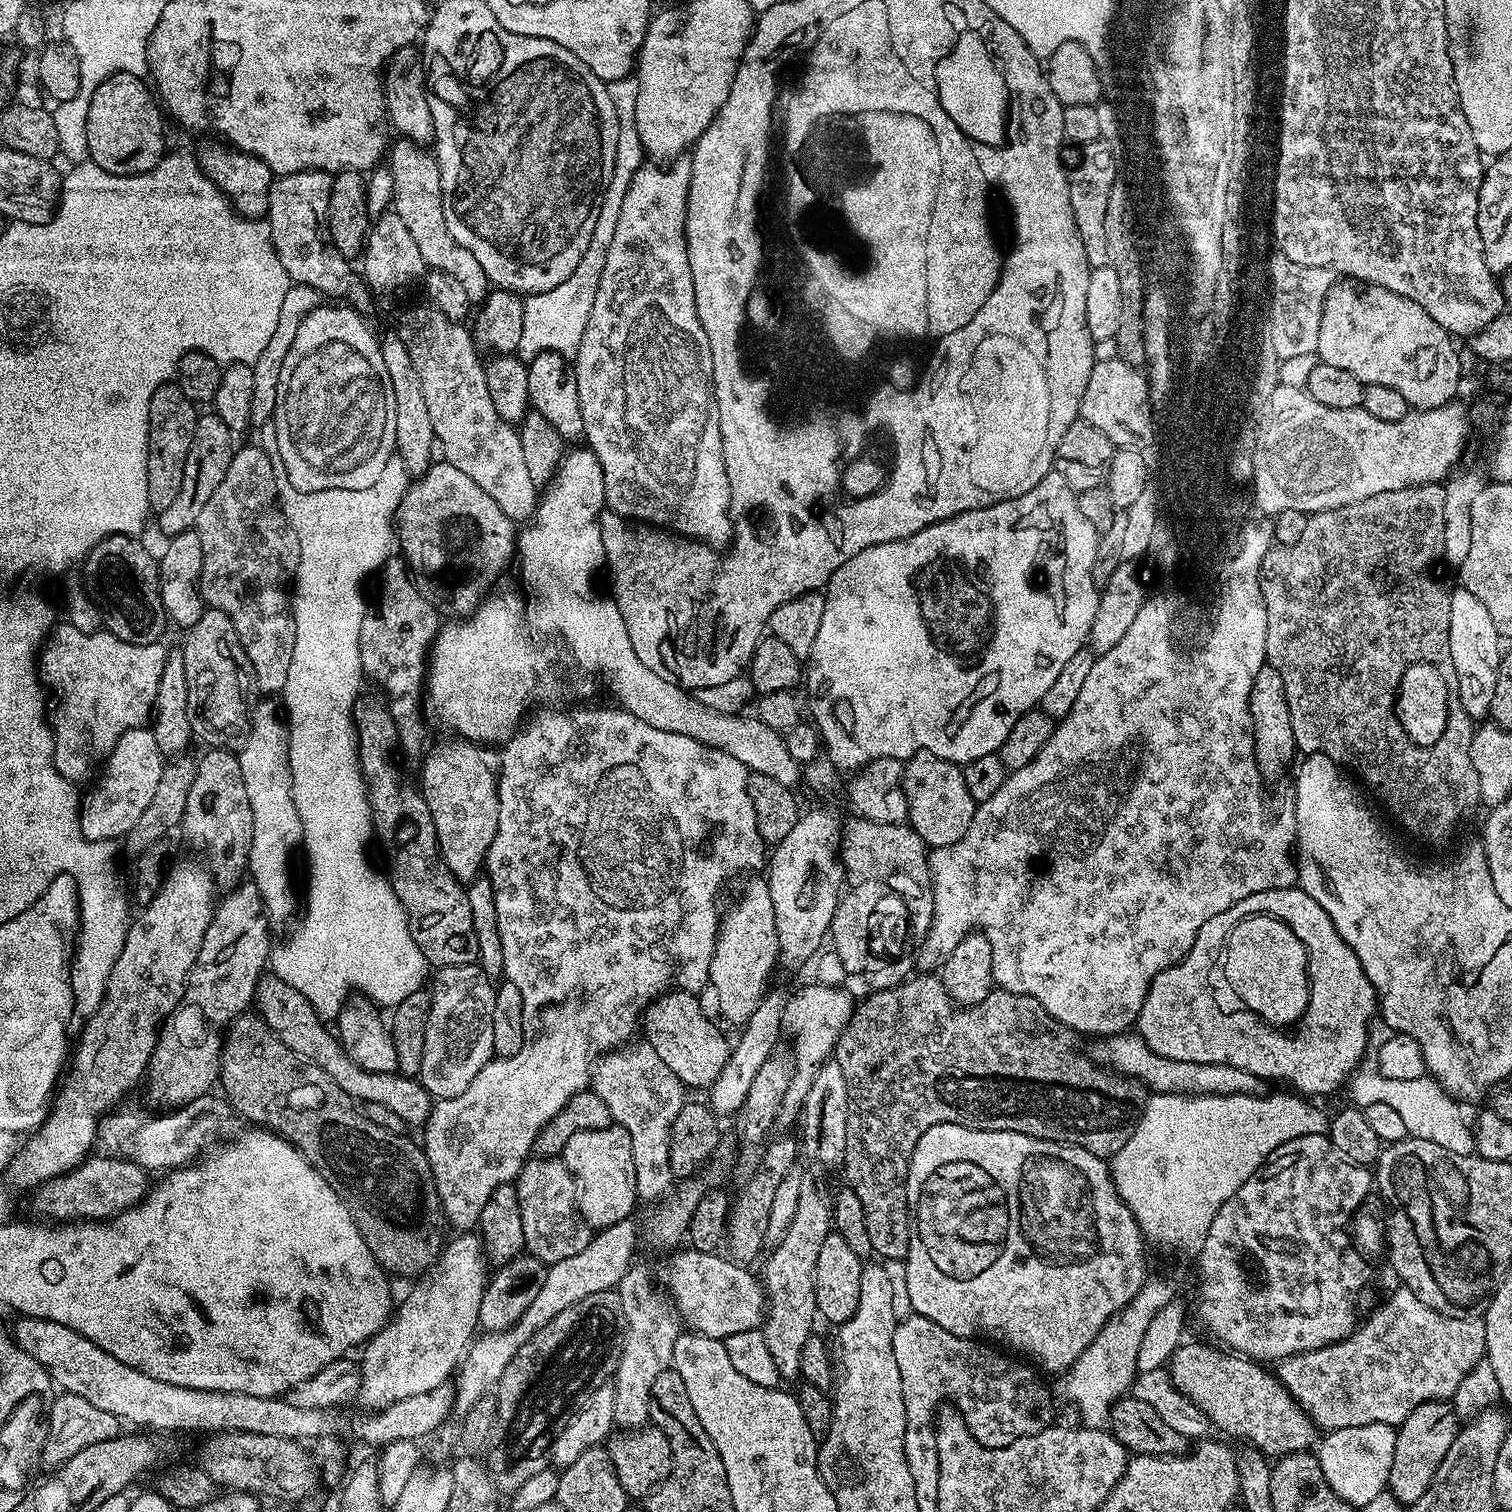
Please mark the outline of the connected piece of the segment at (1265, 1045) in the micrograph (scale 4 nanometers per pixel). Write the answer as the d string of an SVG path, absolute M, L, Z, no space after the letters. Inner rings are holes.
M1298 886L1290 888L1271 888L1258 894L1250 894L1250 898L1242 898L1234 906L1230 906L1222 914L1214 914L1210 922L1205 922L1194 938L1194 946L1174 966L1162 970L1150 982L1150 990L1146 994L1146 1002L1142 1002L1142 1010L1134 1025L1138 1035L1147 1042L1150 1050L1167 1060L1174 1062L1198 1062L1199 1064L1220 1064L1220 1056L1216 1056L1216 1044L1240 1044L1236 1048L1236 1067L1244 1064L1244 1070L1260 1077L1261 1081L1280 1080L1285 1085L1296 1080L1297 1093L1304 1088L1312 1088L1312 1098L1316 1098L1316 1088L1328 1088L1332 1093L1343 1089L1350 1077L1357 1071L1356 1063L1364 1056L1368 1048L1368 1023L1378 1012L1376 991L1362 970L1362 962L1358 962L1358 954L1346 946L1342 934L1330 922L1330 914L1310 898ZM1264 913L1275 916L1286 924L1298 936L1308 955L1309 1002L1302 1017L1302 1023L1295 1029L1293 1036L1279 1027L1271 1027L1254 1013L1247 1010L1240 1012L1220 1012L1212 992L1208 989L1208 971L1212 963L1217 963L1225 946L1228 932L1237 924L1238 918L1258 916Z

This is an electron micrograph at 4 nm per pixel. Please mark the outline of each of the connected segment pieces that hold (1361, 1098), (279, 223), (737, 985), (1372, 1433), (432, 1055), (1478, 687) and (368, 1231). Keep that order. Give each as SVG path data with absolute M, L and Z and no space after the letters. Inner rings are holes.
M1379 1074L1373 1076L1351 1077L1348 1096L1355 1107L1363 1110L1366 1106L1374 1106L1374 1102L1386 1102L1402 1117L1409 1136L1426 1138L1430 1142L1438 1142L1438 1146L1446 1146L1454 1154L1471 1156L1474 1152L1474 1128L1464 1121L1464 1112L1459 1103L1453 1100L1431 1075L1425 1074L1413 1080L1395 1080Z
M311 168L294 174L276 176L270 186L267 221L270 238L292 284L305 284L320 292L321 297L345 296L347 303L361 314L368 314L374 297L367 284L352 269L345 256L338 254L328 233L328 203L333 173Z
M767 879L752 880L740 892L736 905L727 913L723 913L720 921L720 931L716 934L716 952L710 962L708 979L718 990L720 1002L720 1016L728 1019L730 1023L743 1026L748 1023L750 1014L764 999L769 991L768 979L772 976L772 967L777 967L780 947L778 946L778 930L774 926L774 902L770 902L770 890Z
M1367 1424L1349 1428L1333 1428L1319 1441L1318 1457L1326 1482L1347 1504L1362 1510L1366 1502L1378 1498L1388 1487L1390 1465L1394 1462L1396 1428L1390 1424Z
M479 963L455 964L439 969L436 981L430 984L432 1005L426 1022L426 1050L422 1054L419 1081L436 1100L449 1100L470 1082L474 1074L493 1059L494 1002L496 988L493 981L480 969Z
M1463 586L1450 595L1450 658L1454 658L1454 674L1458 674L1458 694L1466 714L1473 722L1488 716L1490 698L1494 698L1494 682L1498 678L1498 662L1502 655L1502 637L1494 626L1494 618L1486 606Z
M241 1014L231 1024L227 1025L226 1035L223 1037L220 1049L220 1079L218 1084L221 1089L224 1087L222 1089L223 1095L231 1104L232 1110L237 1117L244 1119L245 1116L246 1119L250 1120L248 1122L251 1125L259 1126L269 1132L275 1132L277 1136L289 1140L307 1158L309 1163L322 1174L322 1178L326 1178L326 1182L330 1182L330 1186L338 1194L338 1198L342 1198L342 1202L346 1202L346 1206L350 1210L362 1238L366 1238L366 1246L370 1246L370 1250L374 1254L376 1261L380 1263L381 1268L392 1274L397 1272L400 1276L416 1278L427 1273L432 1265L440 1259L442 1245L446 1240L446 1235L444 1236L445 1225L442 1223L442 1209L436 1183L434 1182L434 1174L423 1147L417 1141L415 1144L408 1134L400 1135L388 1132L382 1126L375 1125L370 1118L364 1115L363 1111L358 1107L357 1101L351 1100L342 1090L342 1086L338 1086L338 1082L330 1074L326 1074L326 1070L322 1070L316 1064L305 1060L294 1050L290 1050L290 1046L286 1046L286 1042L282 1042L282 1038L278 1038L278 1034L274 1034L272 1027L261 1019L258 1014Z

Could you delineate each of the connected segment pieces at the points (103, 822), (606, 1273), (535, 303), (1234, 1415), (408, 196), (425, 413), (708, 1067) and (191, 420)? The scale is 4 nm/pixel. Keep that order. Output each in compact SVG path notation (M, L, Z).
M151 727L135 728L122 734L99 773L100 781L99 776L95 781L96 789L89 796L85 795L80 805L80 829L85 840L119 841L127 836L134 822L142 818L158 787L158 778L162 778L165 763Z
M626 1219L617 1224L611 1224L609 1228L601 1228L593 1235L586 1250L574 1254L574 1258L562 1258L562 1262L547 1265L548 1273L546 1282L542 1282L542 1290L538 1290L534 1302L526 1306L522 1318L516 1325L507 1328L505 1332L493 1332L473 1339L458 1369L460 1384L458 1383L455 1389L454 1407L457 1413L468 1412L474 1406L474 1402L489 1395L502 1378L502 1372L507 1363L514 1358L514 1354L556 1314L561 1314L562 1310L574 1306L575 1303L581 1302L590 1295L615 1289L619 1285L620 1279L634 1264L632 1255L636 1252L636 1228L632 1223L631 1219Z
M635 75L607 81L607 85L610 102L614 104L614 110L618 114L618 147L614 149L614 174L610 174L610 186L606 186L602 206L598 210L598 222L594 222L594 230L590 233L590 246L586 246L586 254L582 254L578 266L574 266L574 274L570 274L566 282L554 286L554 290L542 290L524 296L522 338L518 341L516 352L519 359L525 362L543 352L557 352L569 362L575 361L578 346L582 346L586 322L590 322L598 278L602 278L602 270L606 266L606 253L610 250L610 241L614 238L615 227L618 226L618 214L622 214L622 198L626 198L632 176L646 160L642 138L638 138L638 122L634 118L634 106L638 106L638 82Z
M1181 1343L1166 1369L1174 1386L1207 1414L1212 1426L1232 1436L1245 1436L1253 1449L1268 1458L1304 1452L1317 1443L1318 1427L1312 1417L1300 1409L1299 1402L1282 1387L1275 1375L1264 1369L1267 1367L1220 1346L1211 1348L1208 1344L1188 1343Z
M400 138L391 145L390 160L391 156L390 171L394 178L391 207L398 218L402 218L406 231L413 236L425 265L442 274L450 274L466 289L469 298L482 302L489 294L490 281L478 258L474 258L466 246L454 242L454 234L450 234L450 226L446 226L446 214L442 214L442 174L435 155L427 147Z
M392 330L379 337L382 350L382 362L386 362L386 374L390 374L390 386L394 386L394 438L396 452L400 456L409 477L419 478L433 464L432 449L437 447L434 425L430 423L430 410L426 406L426 397L422 394L422 378L402 346L399 331Z
M675 990L661 996L659 1000L653 1000L645 1008L642 1017L642 1032L648 1035L645 1036L647 1044L654 1046L658 1058L662 1058L662 1062L666 1062L670 1070L674 1070L674 1074L688 1090L692 1088L711 1089L712 1084L720 1077L726 1066L730 1053L730 1040L728 1044L727 1038L720 1033L718 1025L716 1020L706 1018L706 1014L702 1014L699 995Z
M169 382L160 385L150 398L150 414L148 415L148 453L146 454L146 498L148 507L153 513L159 514L166 506L178 498L178 490L182 490L182 478L186 474L186 458L190 458L190 446L194 442L194 430L198 419L197 405L193 404L186 394L182 394L179 384Z

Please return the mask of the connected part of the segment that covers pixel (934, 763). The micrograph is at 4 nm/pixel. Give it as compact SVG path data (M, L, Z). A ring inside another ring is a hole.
M919 752L903 761L904 773L900 791L908 803L907 823L922 838L929 849L950 846L966 834L976 813L977 800L966 790L964 769L961 765L938 758L929 752Z

